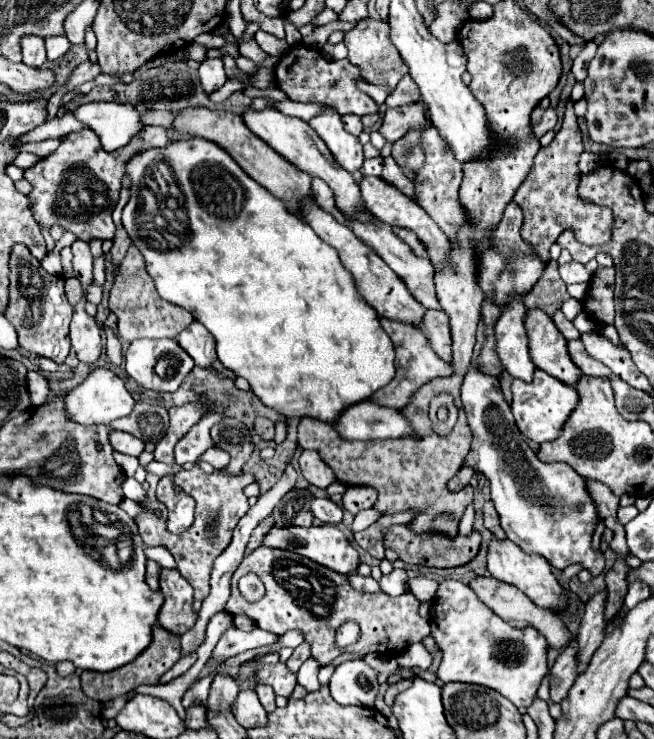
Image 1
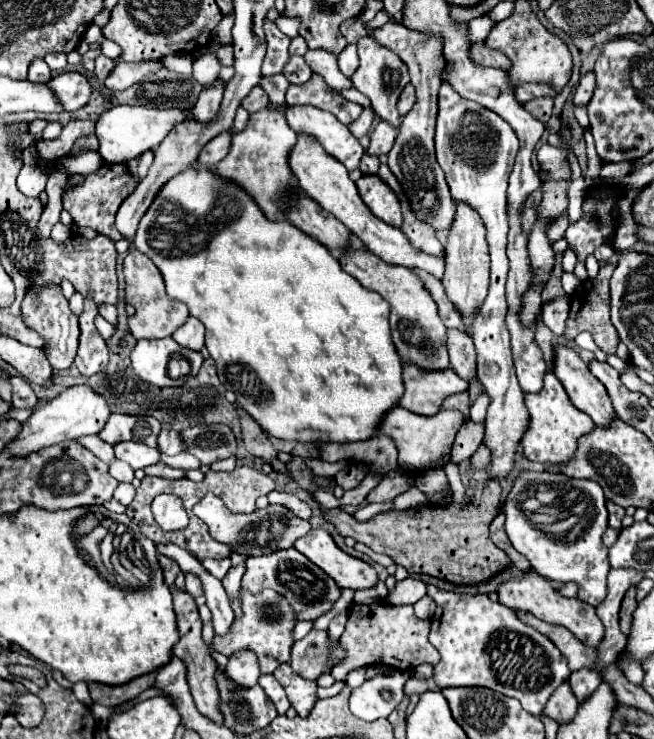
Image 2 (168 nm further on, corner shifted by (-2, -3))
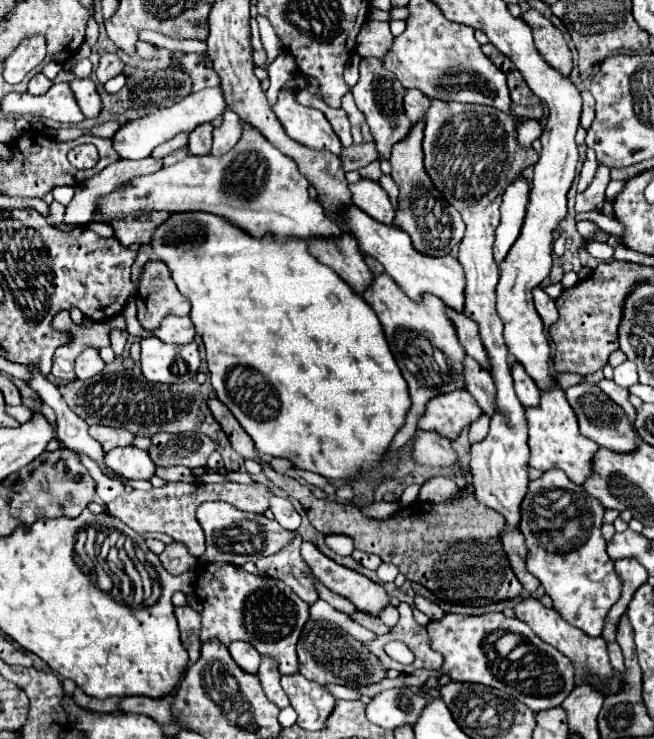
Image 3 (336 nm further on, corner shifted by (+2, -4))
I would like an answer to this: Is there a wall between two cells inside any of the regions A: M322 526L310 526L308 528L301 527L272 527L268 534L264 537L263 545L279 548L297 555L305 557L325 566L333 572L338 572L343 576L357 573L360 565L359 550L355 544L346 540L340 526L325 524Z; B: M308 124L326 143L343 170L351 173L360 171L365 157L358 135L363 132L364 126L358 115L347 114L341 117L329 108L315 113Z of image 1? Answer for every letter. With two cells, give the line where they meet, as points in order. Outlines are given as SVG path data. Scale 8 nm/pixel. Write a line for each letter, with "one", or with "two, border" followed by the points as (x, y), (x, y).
A: one
B: two, border (341, 117), (343, 127), (357, 137)

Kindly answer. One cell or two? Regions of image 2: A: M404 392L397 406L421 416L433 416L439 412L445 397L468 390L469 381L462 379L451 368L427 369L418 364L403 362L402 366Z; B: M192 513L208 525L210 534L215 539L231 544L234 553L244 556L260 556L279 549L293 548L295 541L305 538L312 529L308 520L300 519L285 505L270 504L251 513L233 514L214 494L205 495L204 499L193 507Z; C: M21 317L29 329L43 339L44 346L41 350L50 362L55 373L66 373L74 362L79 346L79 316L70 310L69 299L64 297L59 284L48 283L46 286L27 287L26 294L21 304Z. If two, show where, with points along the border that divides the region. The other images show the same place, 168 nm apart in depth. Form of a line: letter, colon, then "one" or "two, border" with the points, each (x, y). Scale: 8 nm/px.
A: one
B: one
C: one

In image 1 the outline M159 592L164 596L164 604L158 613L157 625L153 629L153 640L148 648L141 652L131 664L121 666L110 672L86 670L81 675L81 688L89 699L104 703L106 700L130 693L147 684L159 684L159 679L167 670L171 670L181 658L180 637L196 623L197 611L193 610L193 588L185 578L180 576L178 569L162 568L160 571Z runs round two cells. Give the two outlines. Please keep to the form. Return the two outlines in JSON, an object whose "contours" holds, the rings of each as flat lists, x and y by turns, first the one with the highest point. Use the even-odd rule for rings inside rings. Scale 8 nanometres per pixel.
{"contours":[[[162,568,159,592,165,599,158,613,158,625,174,635,192,629,197,619,197,611,193,610,193,588,178,569]],[[155,625,153,629,153,640,148,648,141,652,131,664,121,666,117,670,110,672,95,672,86,670,81,675,81,688,89,699,104,703,106,700,130,693,138,687,147,684,159,684,159,679,167,670,171,670,181,658,181,635,174,635,165,630,160,625]]]}

